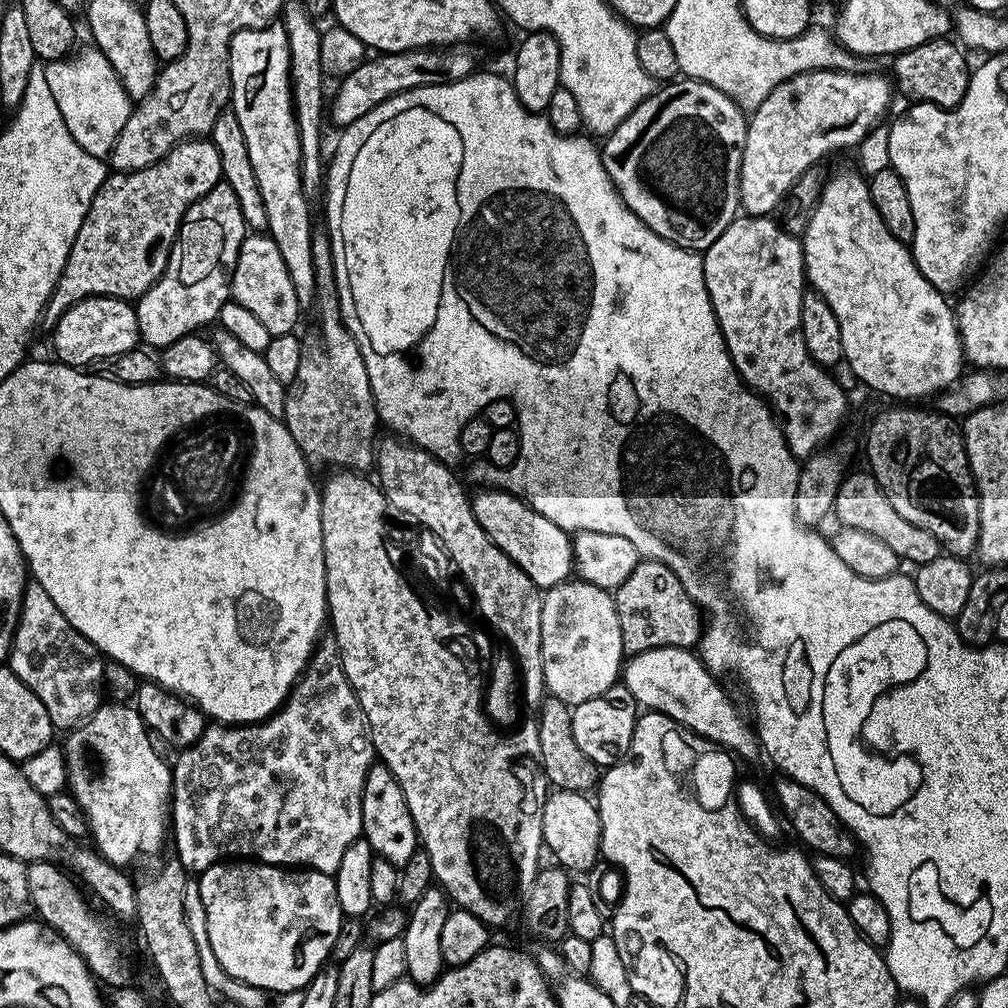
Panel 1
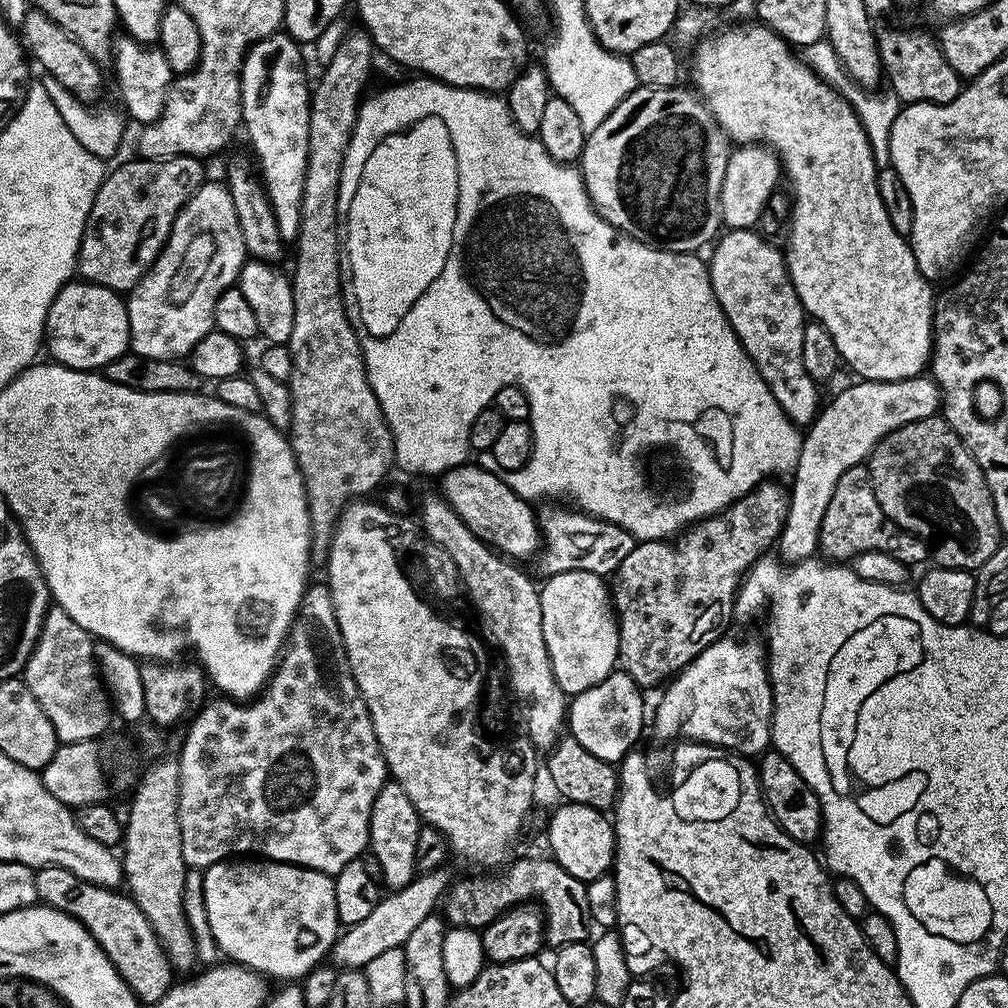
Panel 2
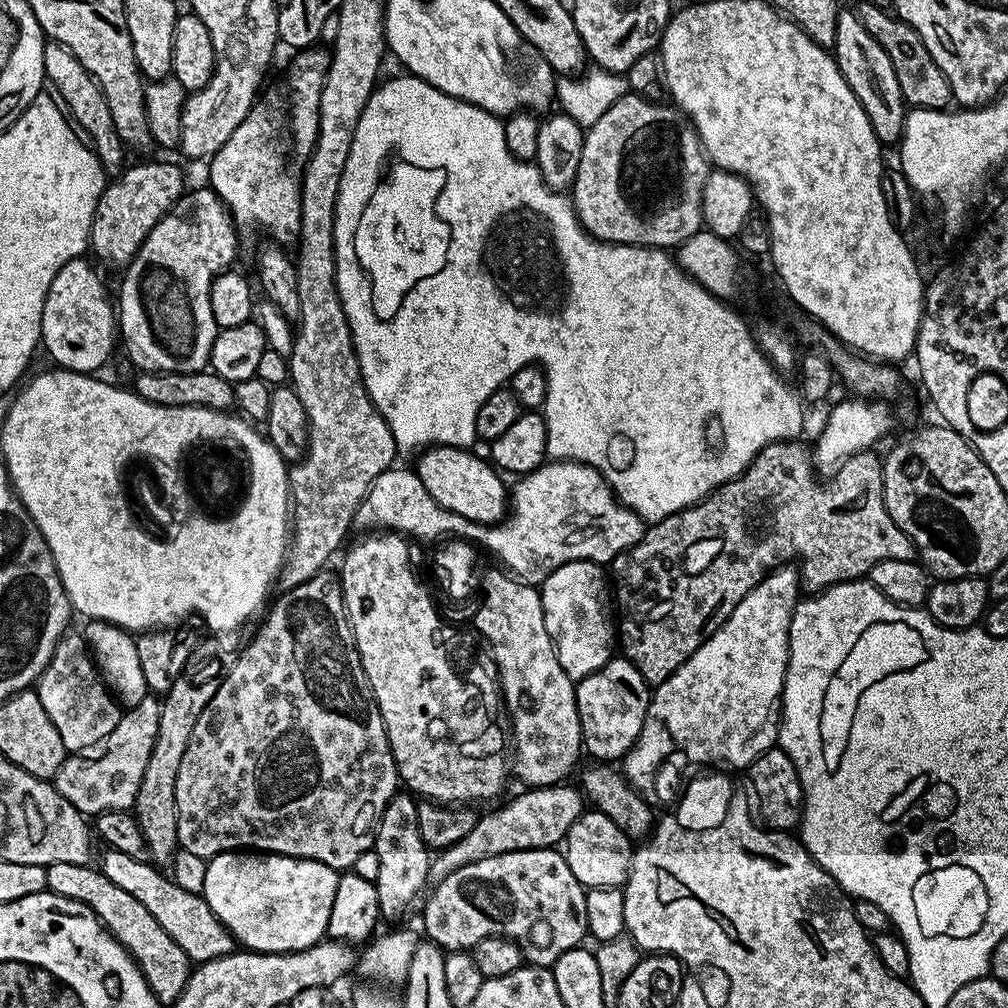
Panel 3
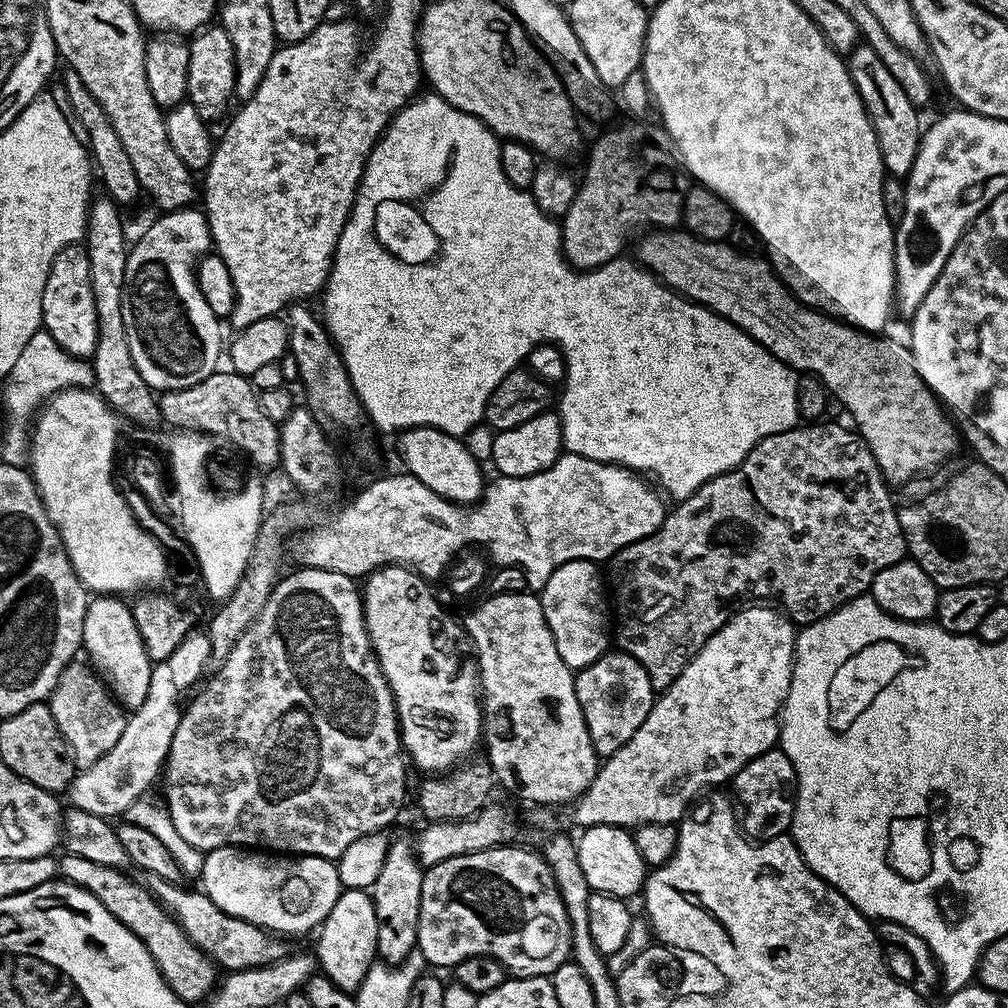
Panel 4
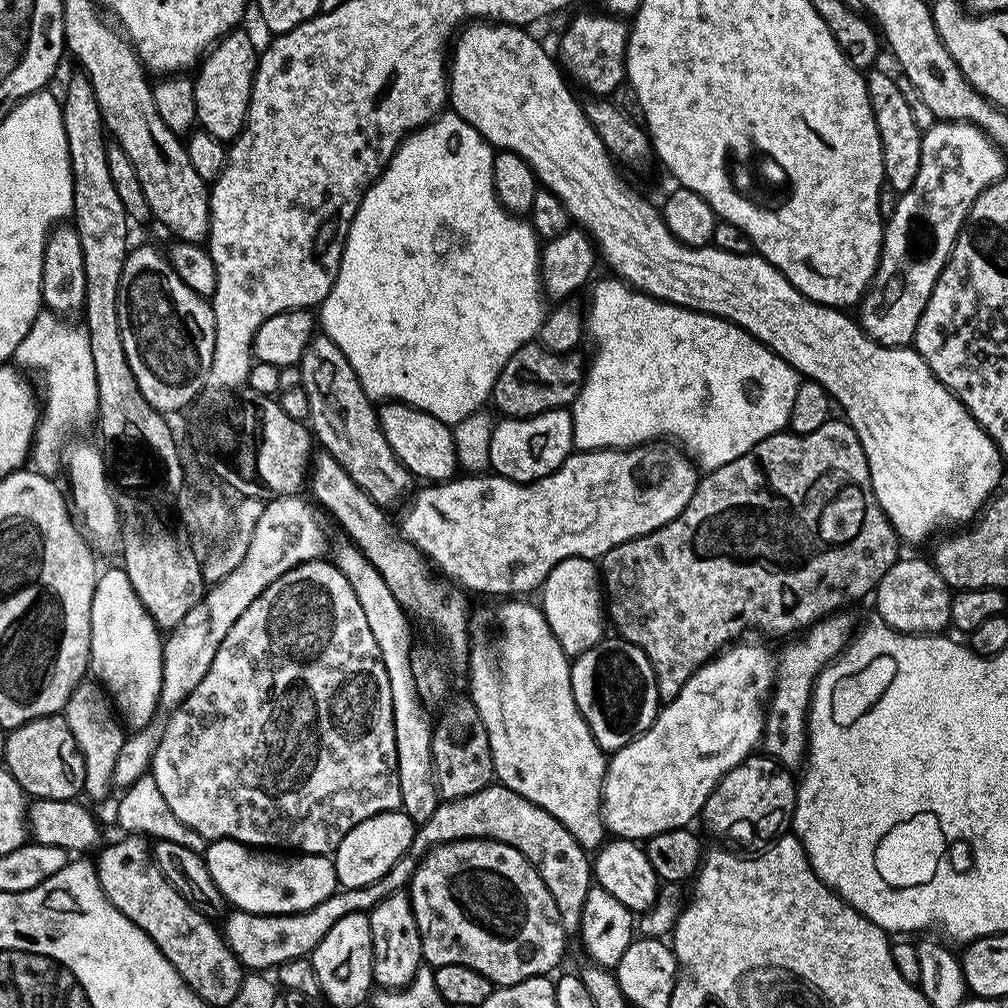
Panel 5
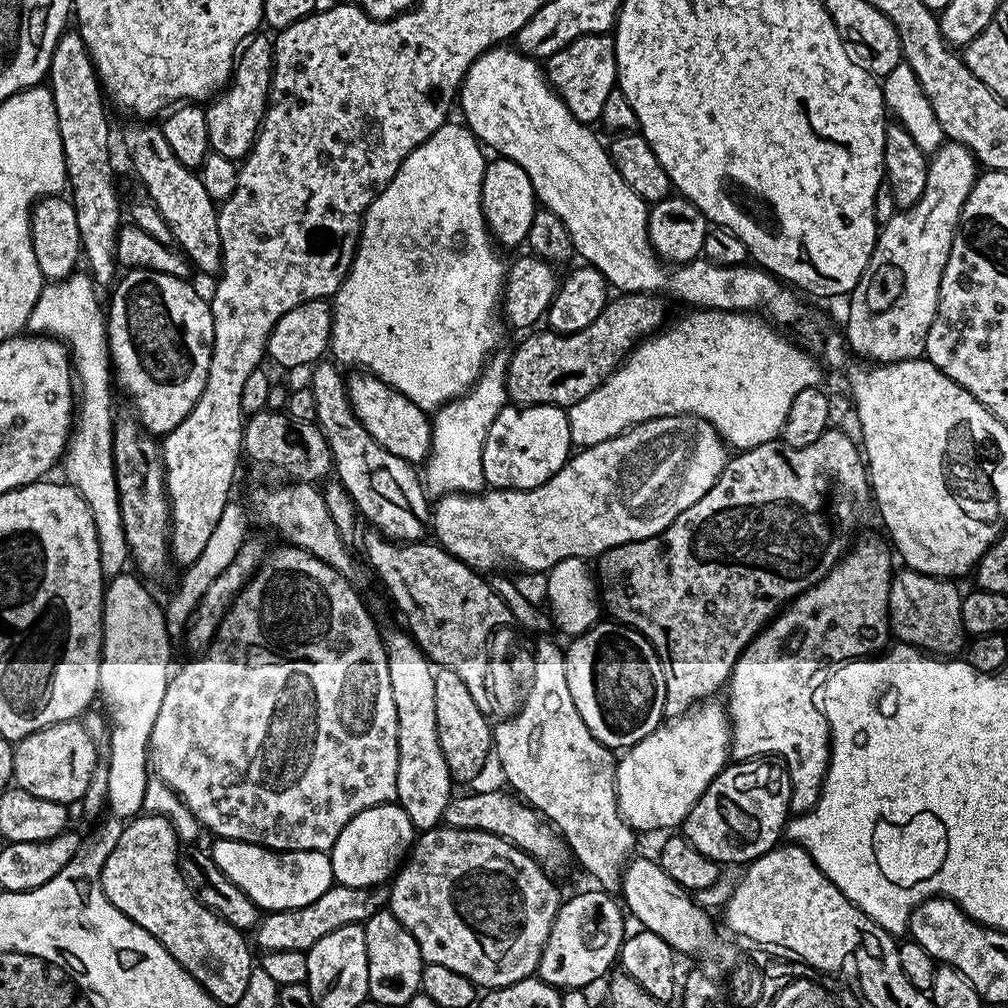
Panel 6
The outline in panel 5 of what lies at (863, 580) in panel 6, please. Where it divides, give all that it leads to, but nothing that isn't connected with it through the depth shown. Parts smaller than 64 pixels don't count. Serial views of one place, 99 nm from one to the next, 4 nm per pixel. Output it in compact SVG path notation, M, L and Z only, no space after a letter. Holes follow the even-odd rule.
M841 610L825 616L799 638L793 639L793 644L784 653L779 653L776 682L772 685L766 705L762 748L767 755L785 766L793 766L792 764L799 760L801 763L805 759L808 747L808 705L812 703L812 687L816 685L820 671L848 647L848 642L854 635L850 613L851 611Z

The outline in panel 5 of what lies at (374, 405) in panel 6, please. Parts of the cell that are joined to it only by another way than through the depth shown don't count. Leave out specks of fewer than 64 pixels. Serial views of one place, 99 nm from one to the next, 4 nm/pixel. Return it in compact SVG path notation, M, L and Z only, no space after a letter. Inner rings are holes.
M388 402L379 409L380 429L390 442L390 450L408 467L413 477L424 482L450 481L457 475L456 437L453 429L438 418L408 404Z

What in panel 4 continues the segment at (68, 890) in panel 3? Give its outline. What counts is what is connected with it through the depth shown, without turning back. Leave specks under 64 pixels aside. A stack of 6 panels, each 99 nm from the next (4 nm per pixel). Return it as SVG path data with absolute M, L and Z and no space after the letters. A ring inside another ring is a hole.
M71 854L61 855L58 860L58 872L63 879L74 886L82 886L82 890L90 890L122 926L126 926L146 946L146 950L154 958L164 981L189 1006L207 1001L217 983L218 965L205 952L198 950L194 942L182 930L182 926L171 915L167 908L148 891L143 883L135 884L130 877L119 868L102 866L98 862L89 862L87 858L78 858Z

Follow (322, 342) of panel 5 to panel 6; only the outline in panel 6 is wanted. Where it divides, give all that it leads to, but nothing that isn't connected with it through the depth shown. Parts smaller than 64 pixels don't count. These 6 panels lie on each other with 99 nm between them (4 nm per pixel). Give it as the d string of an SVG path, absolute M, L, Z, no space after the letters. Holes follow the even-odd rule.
M320 362L311 369L312 381L310 387L314 394L316 403L315 423L319 424L326 442L330 446L332 463L334 465L335 479L340 481L340 485L350 494L350 498L356 503L357 513L369 520L371 527L379 532L385 540L397 542L420 542L429 535L430 532L430 502L428 504L429 493L425 485L416 477L417 469L406 463L402 458L390 454L374 439L366 430L366 426L360 424L360 419L354 414L352 403L348 400L348 386L345 373L340 373L341 369L335 363L324 364Z

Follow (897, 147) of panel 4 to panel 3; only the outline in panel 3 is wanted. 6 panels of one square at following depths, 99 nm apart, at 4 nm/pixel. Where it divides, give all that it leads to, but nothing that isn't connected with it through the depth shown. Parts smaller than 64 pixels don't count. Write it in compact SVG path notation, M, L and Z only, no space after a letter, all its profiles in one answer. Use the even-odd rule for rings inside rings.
M842 10L838 14L838 38L834 55L842 78L846 78L862 110L866 110L866 118L870 118L870 126L881 145L899 145L900 136L904 133L906 115L906 103L902 89L898 84L894 66L891 65L886 50L867 32L866 26L862 24L855 11Z

